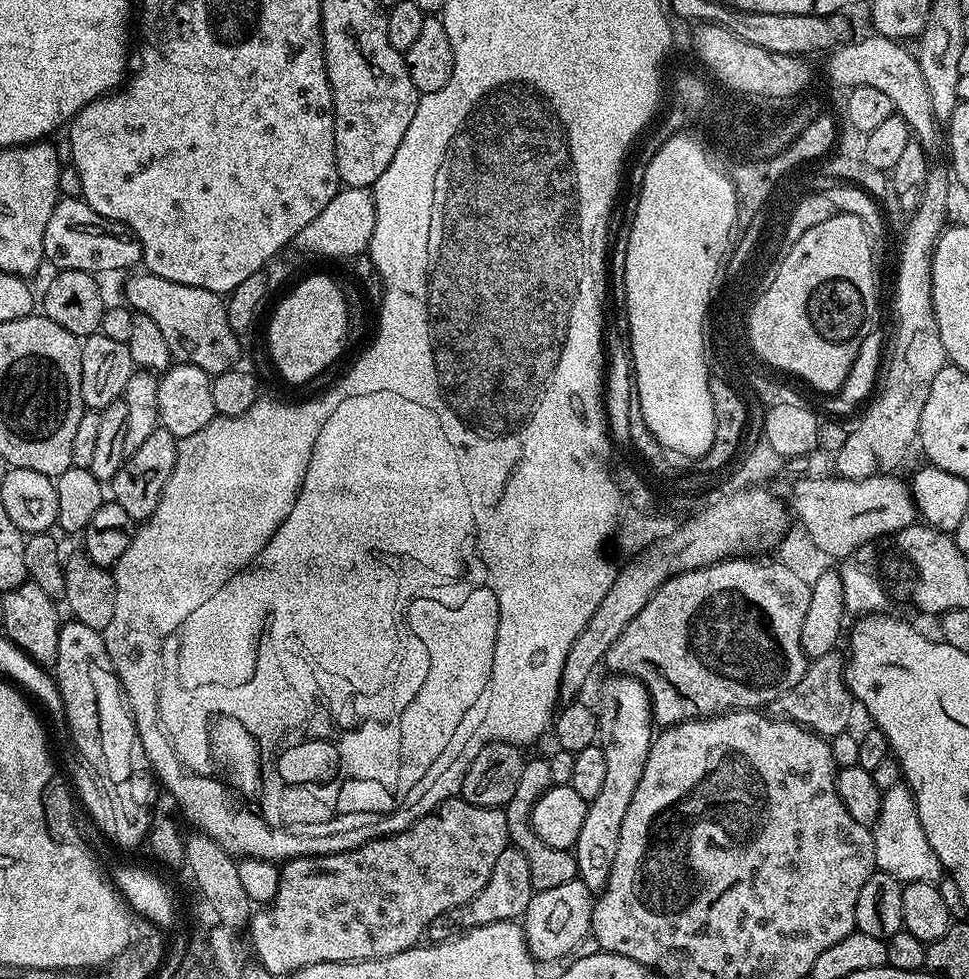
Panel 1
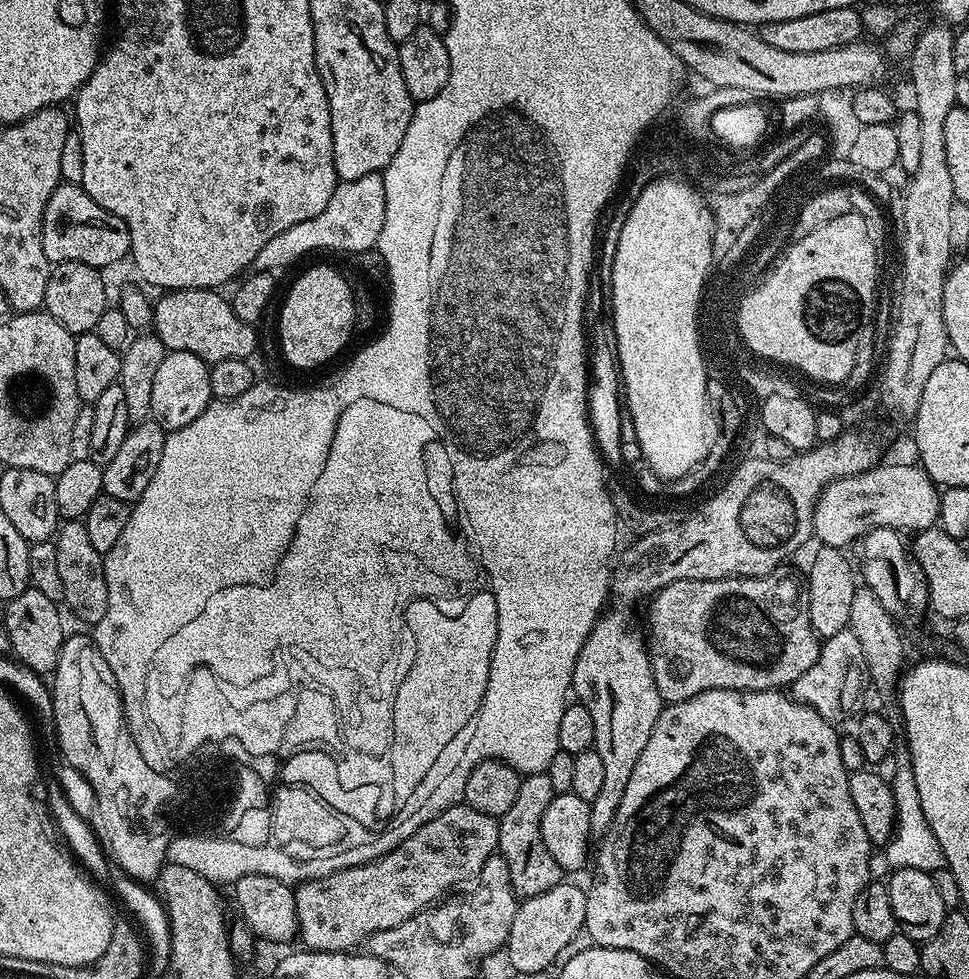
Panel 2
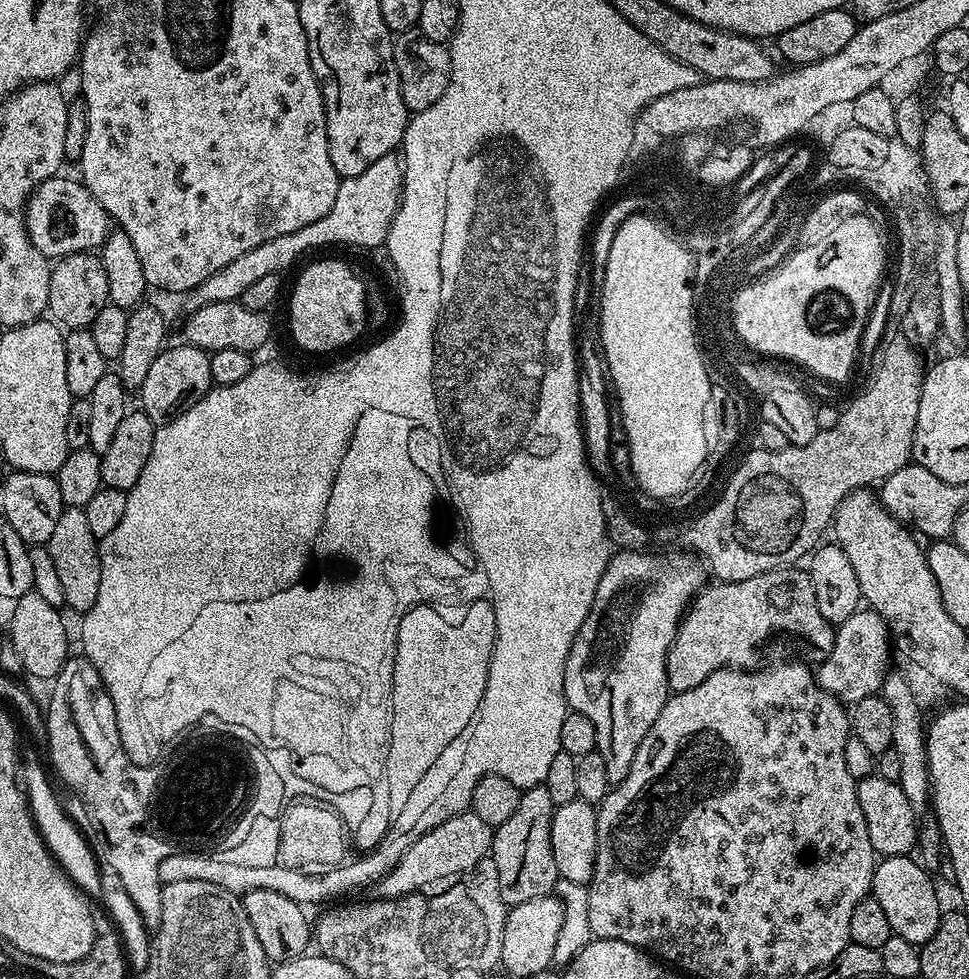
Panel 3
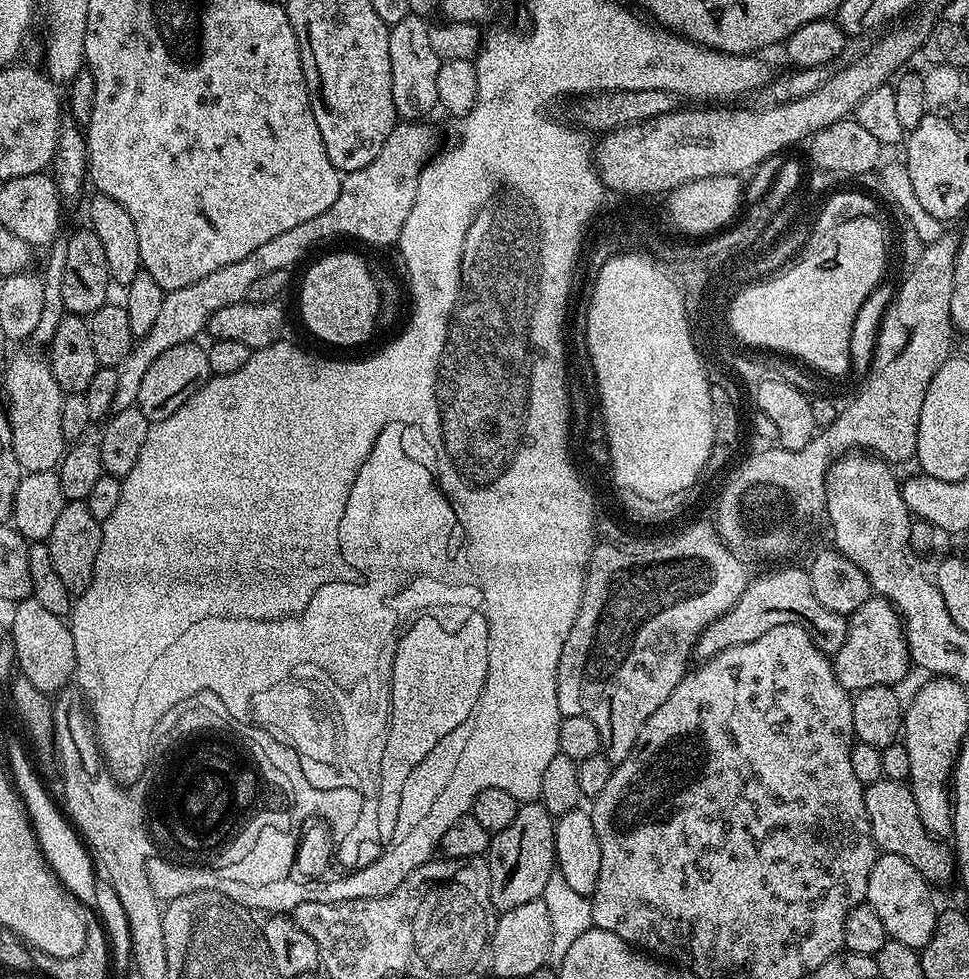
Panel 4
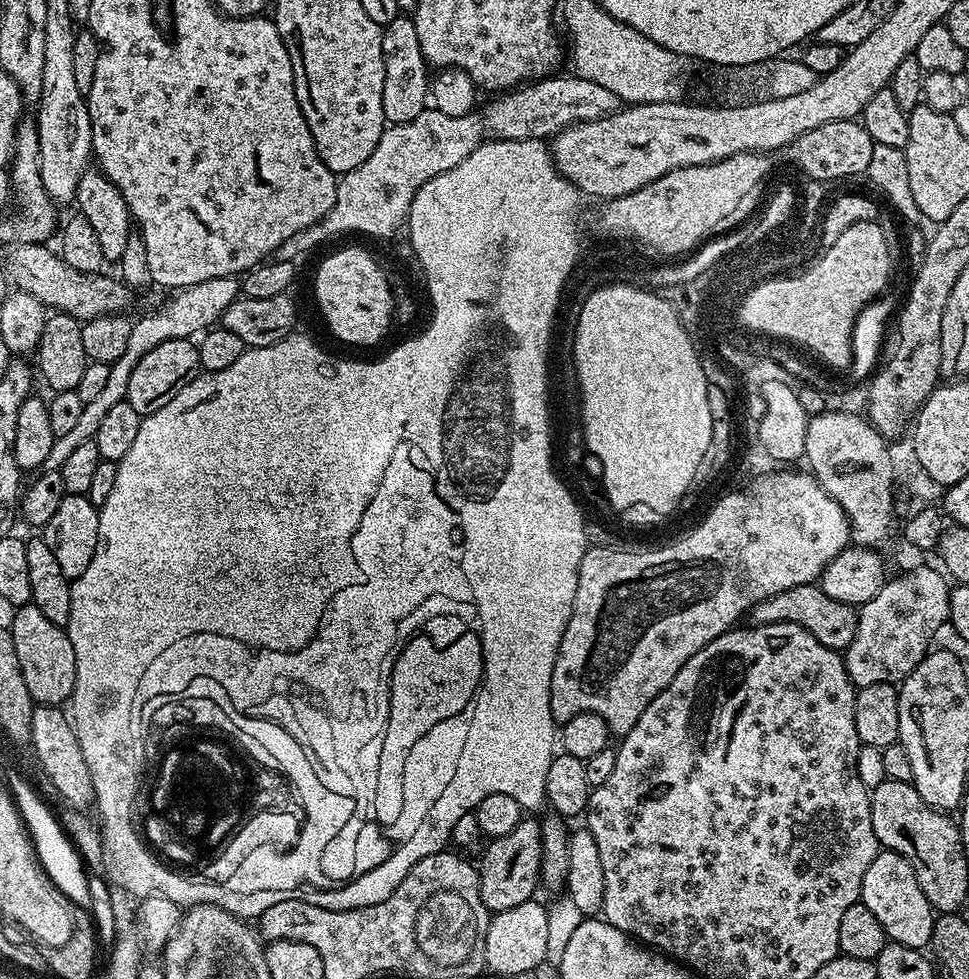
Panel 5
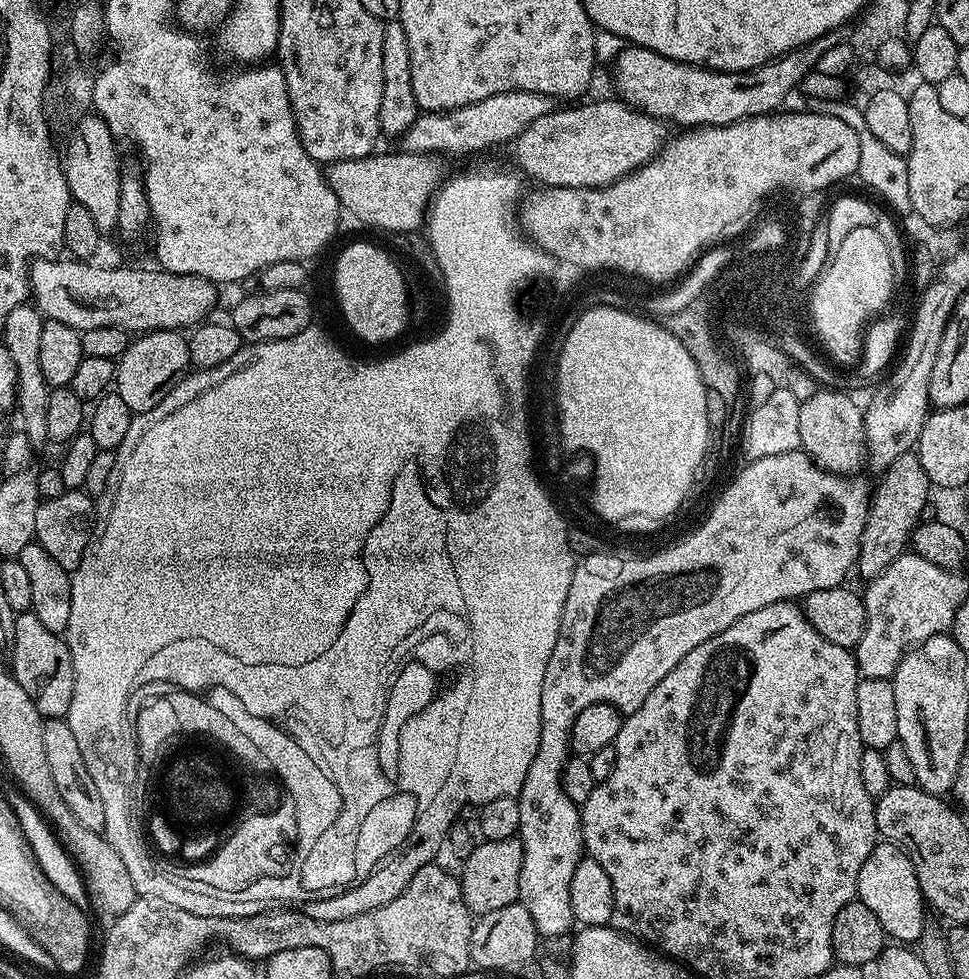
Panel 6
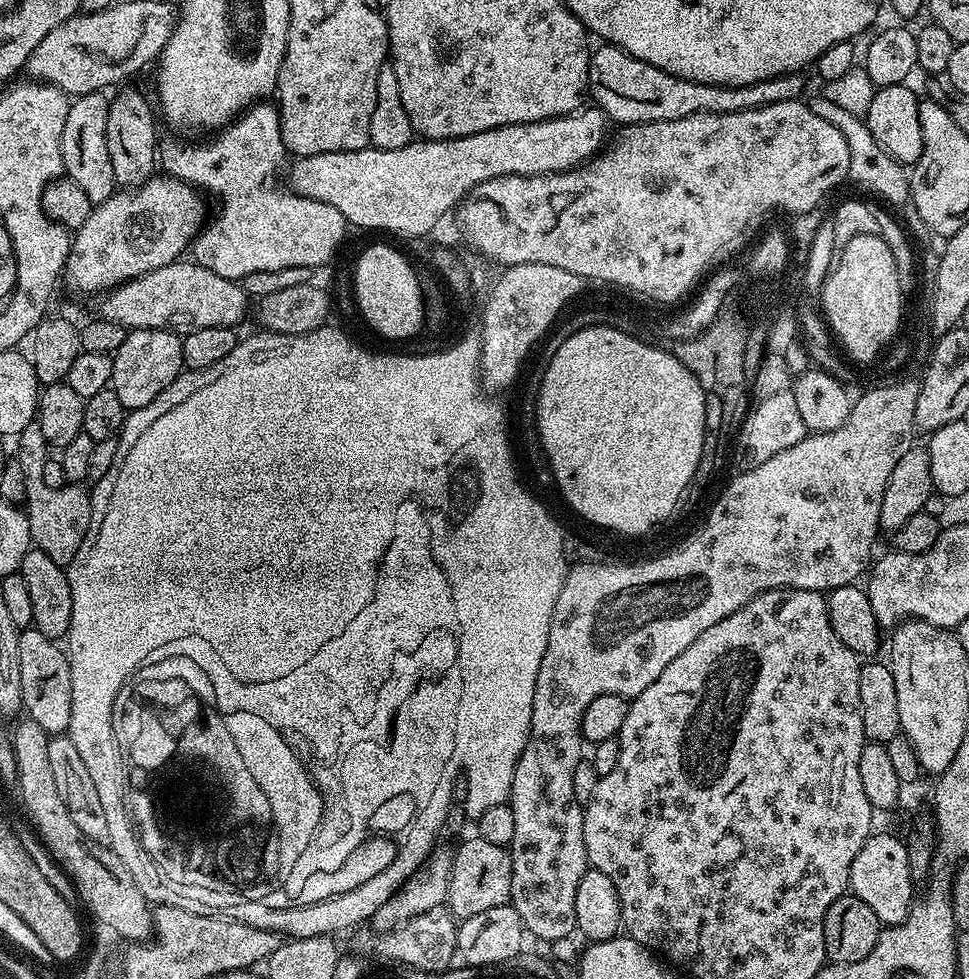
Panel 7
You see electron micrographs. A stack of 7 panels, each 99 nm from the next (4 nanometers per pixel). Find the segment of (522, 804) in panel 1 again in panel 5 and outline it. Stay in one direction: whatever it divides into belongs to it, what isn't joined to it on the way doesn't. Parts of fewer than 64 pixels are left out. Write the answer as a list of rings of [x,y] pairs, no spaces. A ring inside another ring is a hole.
[[[521,819],[520,825],[510,834],[498,836],[487,841],[483,849],[484,857],[478,860],[480,873],[480,889],[482,900],[489,913],[510,910],[514,906],[522,906],[522,902],[533,899],[537,895],[536,888],[540,884],[540,867],[542,866],[542,834],[541,821]]]

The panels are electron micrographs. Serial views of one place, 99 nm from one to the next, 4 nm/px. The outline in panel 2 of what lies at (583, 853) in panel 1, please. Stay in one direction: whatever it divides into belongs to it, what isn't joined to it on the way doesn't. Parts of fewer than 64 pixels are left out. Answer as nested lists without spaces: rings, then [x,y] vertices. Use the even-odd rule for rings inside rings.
[[[605,611],[592,627],[574,662],[571,691],[575,699],[590,710],[590,718],[594,718],[594,747],[602,758],[606,783],[598,798],[590,802],[590,826],[593,833],[603,834],[612,825],[618,802],[622,802],[622,793],[626,791],[626,782],[630,782],[630,774],[634,774],[634,762],[638,762],[638,754],[642,754],[646,742],[650,742],[650,730],[654,730],[662,707],[645,637],[632,629],[626,613]]]

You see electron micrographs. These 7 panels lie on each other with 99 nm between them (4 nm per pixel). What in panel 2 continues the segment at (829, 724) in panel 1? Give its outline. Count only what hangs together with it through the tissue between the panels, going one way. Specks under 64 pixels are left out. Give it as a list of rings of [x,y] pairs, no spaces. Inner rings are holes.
[[[846,627],[838,634],[827,637],[821,643],[819,658],[814,662],[814,666],[810,666],[810,670],[806,670],[806,674],[802,674],[802,678],[798,678],[790,685],[790,696],[799,704],[805,704],[818,710],[818,714],[822,714],[822,718],[841,722],[840,720],[846,719],[859,706],[864,684],[866,688],[866,665],[862,654],[862,642],[858,642],[858,634],[854,634],[851,628]]]

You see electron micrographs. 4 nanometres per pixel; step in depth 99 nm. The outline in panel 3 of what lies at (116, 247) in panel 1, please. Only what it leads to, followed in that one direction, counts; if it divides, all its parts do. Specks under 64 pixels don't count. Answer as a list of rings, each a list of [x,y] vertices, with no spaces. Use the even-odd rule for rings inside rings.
[[[64,174],[51,176],[32,191],[28,205],[24,207],[24,224],[28,227],[30,242],[34,242],[34,246],[38,246],[41,254],[49,258],[99,249],[110,231],[108,211],[100,205],[98,198],[94,198],[94,194],[90,194],[90,190],[79,179],[67,180]]]

